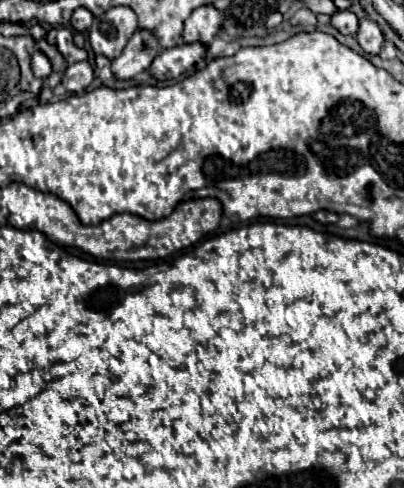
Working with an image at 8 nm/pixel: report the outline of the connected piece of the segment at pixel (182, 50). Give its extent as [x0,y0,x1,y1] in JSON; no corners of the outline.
[150,43,206,81]

